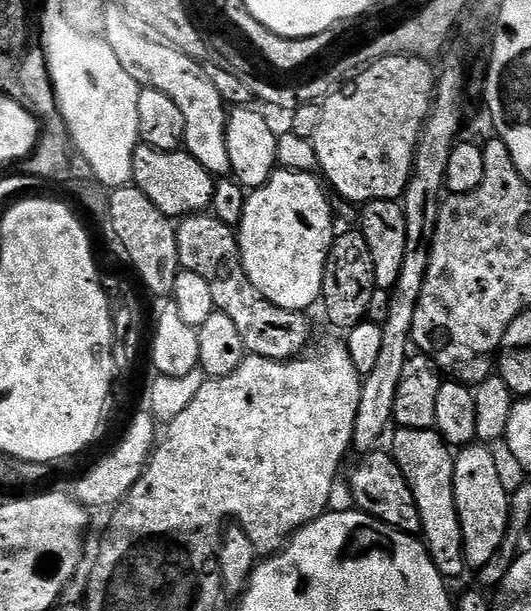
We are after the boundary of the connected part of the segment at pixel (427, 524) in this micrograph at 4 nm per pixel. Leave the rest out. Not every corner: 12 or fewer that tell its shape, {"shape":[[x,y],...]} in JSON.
{"shape":[[434,428],[388,445],[447,581],[468,572],[451,445]]}

